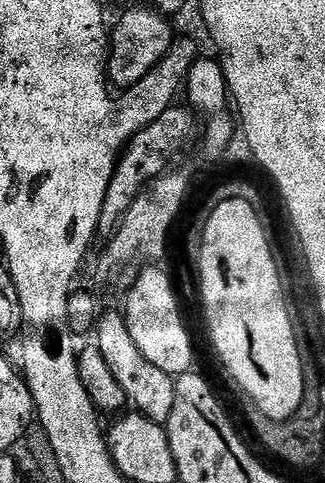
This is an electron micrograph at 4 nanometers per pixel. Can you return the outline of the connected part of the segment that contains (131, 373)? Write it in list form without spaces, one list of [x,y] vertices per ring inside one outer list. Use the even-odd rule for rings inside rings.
[[[105,311],[98,317],[97,346],[101,354],[105,354],[105,363],[117,377],[121,390],[125,390],[130,407],[147,416],[154,424],[166,425],[169,414],[173,414],[173,398],[175,397],[176,377],[165,374],[165,370],[157,370],[141,350],[137,350],[137,342],[133,342],[133,334],[129,334],[127,317],[122,311]]]

